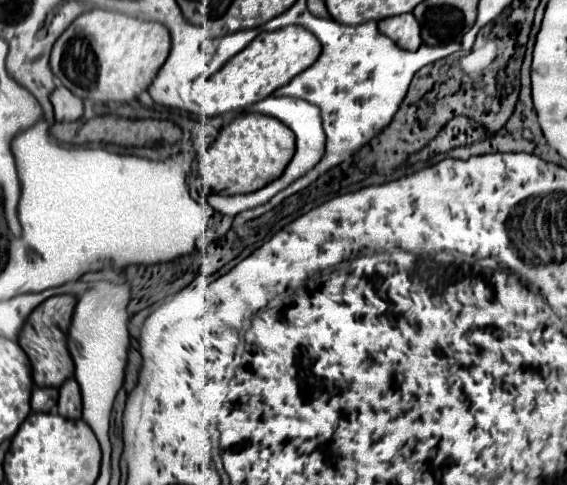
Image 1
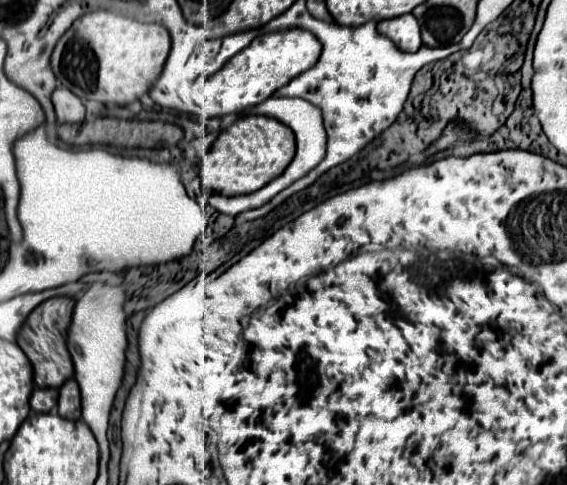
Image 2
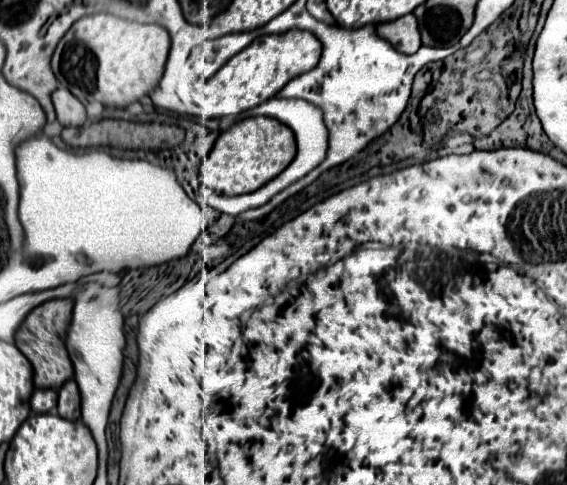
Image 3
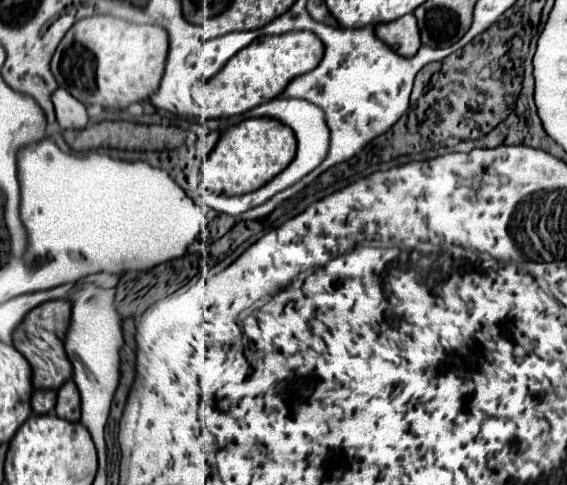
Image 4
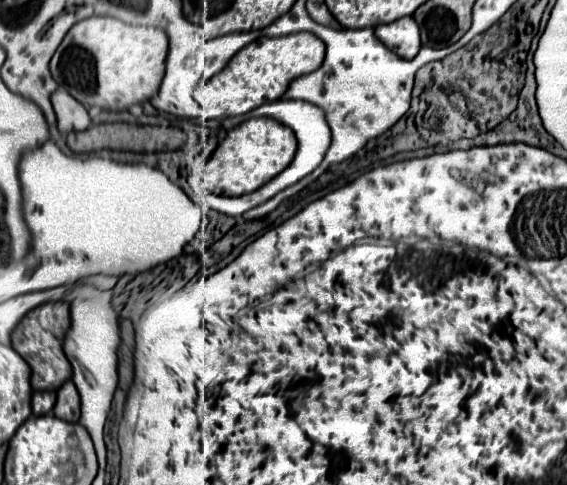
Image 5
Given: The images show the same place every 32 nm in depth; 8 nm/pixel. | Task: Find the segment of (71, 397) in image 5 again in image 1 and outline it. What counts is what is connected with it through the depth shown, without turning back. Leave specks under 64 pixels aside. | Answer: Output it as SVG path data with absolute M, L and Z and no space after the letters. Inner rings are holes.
M68 378L60 386L60 400L58 400L58 412L68 420L80 420L82 416L82 398L80 388L74 378Z

